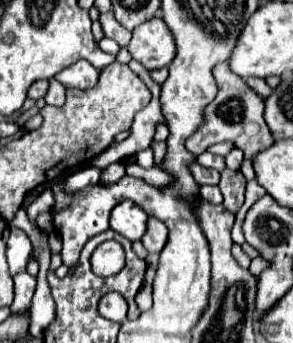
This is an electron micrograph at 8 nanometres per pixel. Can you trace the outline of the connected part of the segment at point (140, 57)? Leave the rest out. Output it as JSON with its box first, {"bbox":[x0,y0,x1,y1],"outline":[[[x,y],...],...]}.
{"bbox":[127,17,175,71],"outline":[[[161,17],[145,21],[133,31],[133,39],[127,45],[133,59],[137,59],[149,71],[167,67],[175,57],[175,39],[167,23]]]}

